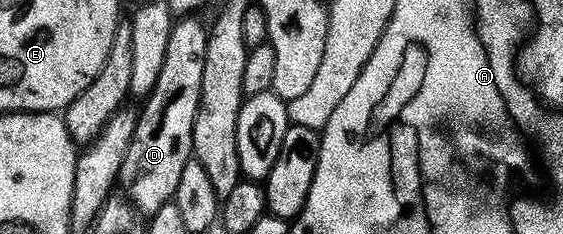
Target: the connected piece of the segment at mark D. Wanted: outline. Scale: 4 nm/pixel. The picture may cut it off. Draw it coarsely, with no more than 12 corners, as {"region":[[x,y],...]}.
{"region":[[175,21],[121,181],[154,215],[192,161],[207,23]]}

